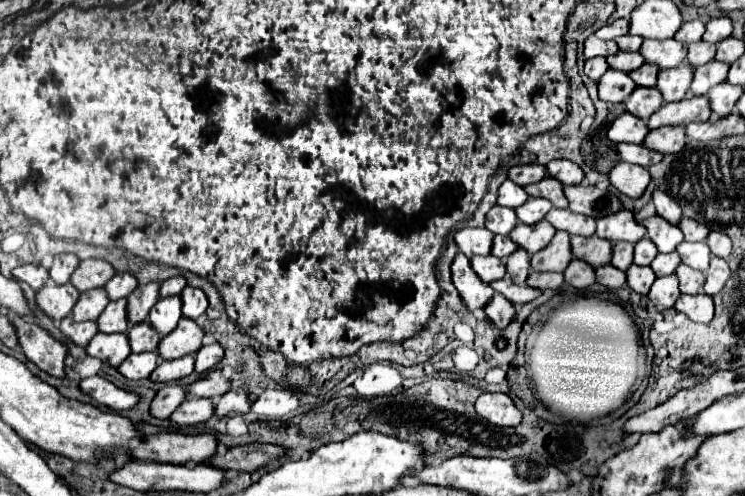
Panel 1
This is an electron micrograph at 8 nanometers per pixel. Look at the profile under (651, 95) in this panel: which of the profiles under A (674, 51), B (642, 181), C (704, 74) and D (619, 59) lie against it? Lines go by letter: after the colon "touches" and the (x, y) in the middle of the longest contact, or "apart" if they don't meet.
A: apart
B: apart
C: apart
D: apart

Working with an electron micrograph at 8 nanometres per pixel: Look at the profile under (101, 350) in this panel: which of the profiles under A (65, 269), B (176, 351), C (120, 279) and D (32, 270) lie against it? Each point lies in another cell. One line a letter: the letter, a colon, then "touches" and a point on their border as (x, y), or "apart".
A: apart
B: apart
C: apart
D: apart

